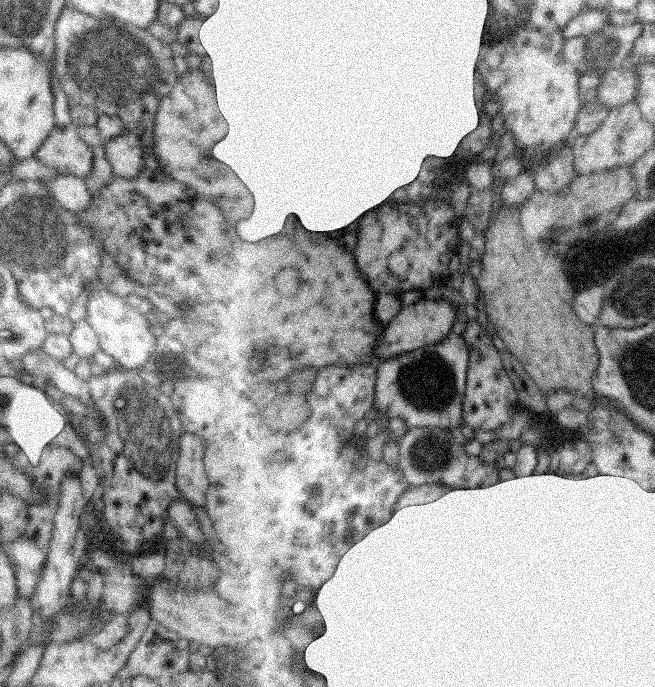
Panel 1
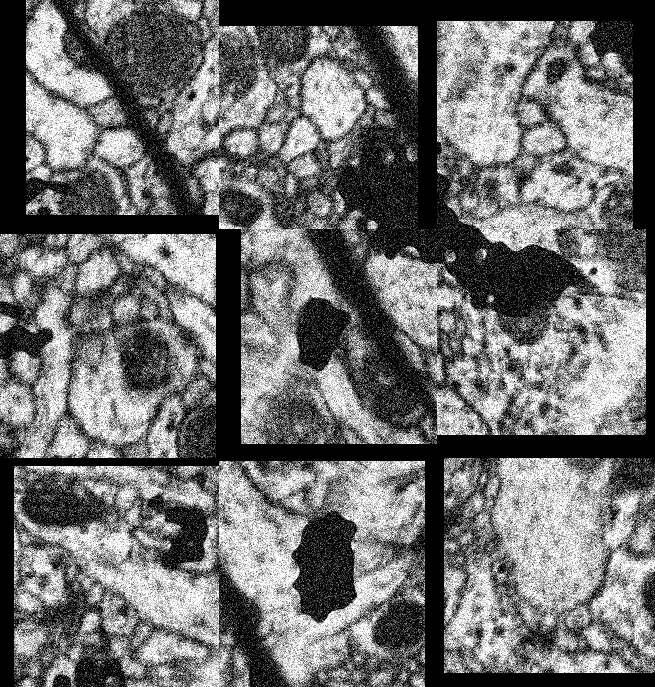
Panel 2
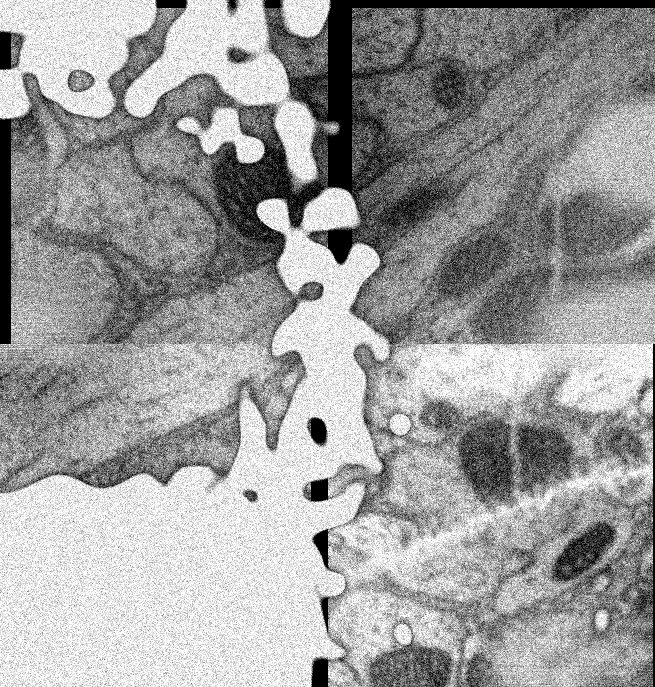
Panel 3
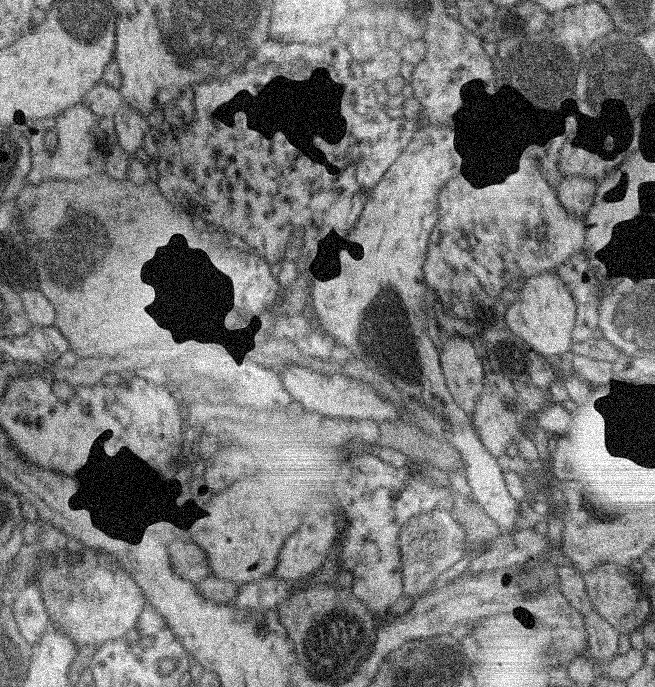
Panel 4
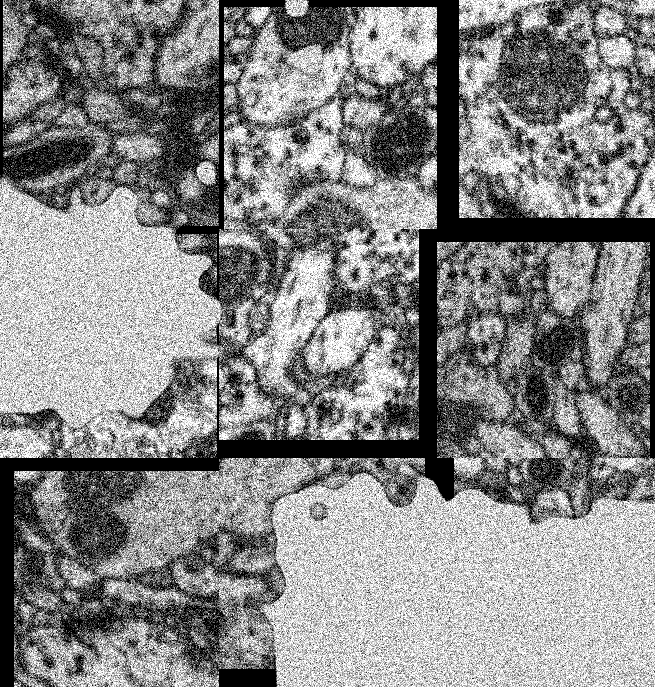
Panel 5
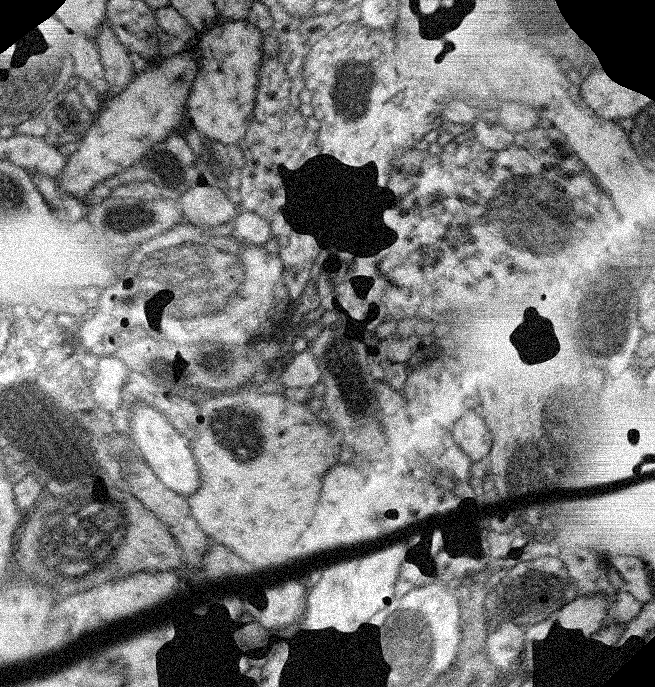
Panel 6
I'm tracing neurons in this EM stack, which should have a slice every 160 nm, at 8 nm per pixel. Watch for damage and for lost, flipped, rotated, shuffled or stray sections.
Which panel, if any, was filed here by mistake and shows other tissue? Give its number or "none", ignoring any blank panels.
3

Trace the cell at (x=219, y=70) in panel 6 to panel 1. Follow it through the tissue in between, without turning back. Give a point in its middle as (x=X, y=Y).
(x=125, y=335)

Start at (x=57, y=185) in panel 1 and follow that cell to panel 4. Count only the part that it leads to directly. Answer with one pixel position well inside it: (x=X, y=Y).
(x=575, y=197)

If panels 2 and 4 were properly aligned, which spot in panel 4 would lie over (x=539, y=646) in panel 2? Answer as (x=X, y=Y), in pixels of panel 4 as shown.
(x=110, y=405)

